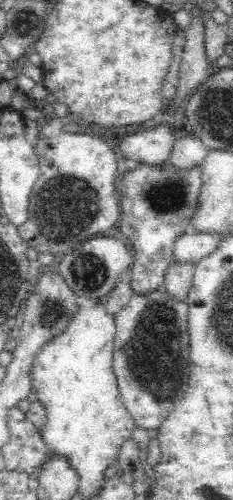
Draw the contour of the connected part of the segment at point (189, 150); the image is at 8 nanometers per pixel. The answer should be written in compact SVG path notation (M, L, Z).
M193 134L178 139L173 146L169 160L173 171L198 170L203 165L209 151Z

